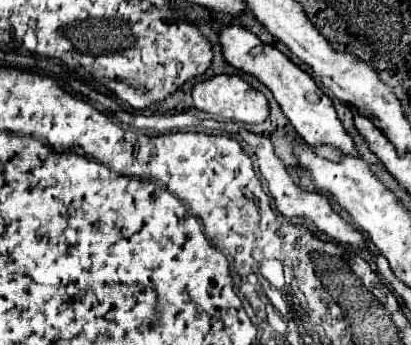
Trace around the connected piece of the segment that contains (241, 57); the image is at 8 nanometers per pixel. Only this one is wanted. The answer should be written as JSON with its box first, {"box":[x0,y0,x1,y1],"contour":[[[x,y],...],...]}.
{"box":[219,25,357,161],"contour":[[[243,25],[221,27],[219,43],[221,43],[221,53],[225,57],[225,63],[245,75],[259,79],[275,95],[277,103],[281,105],[283,113],[287,115],[295,131],[307,143],[315,145],[319,155],[333,159],[333,161],[337,161],[339,155],[357,155],[353,147],[353,139],[345,133],[341,121],[337,119],[331,99],[315,85],[311,75],[307,75],[301,67],[291,63],[287,55],[283,55],[273,45],[263,43],[255,33],[251,33]]]}

